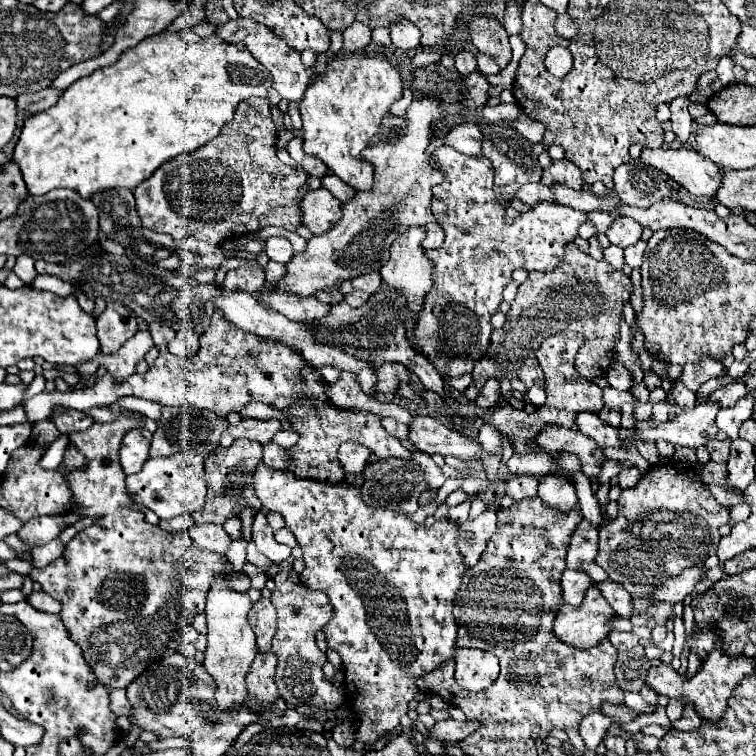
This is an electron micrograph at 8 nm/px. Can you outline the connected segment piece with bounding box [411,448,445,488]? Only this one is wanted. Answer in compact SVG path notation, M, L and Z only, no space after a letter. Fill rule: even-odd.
M413 448L411 452L413 452L415 462L421 466L423 474L425 474L427 488L441 488L441 486L443 486L443 482L445 482L445 476L443 476L441 468L439 468L439 466L433 462L431 454L427 454L427 452L419 450L419 448Z

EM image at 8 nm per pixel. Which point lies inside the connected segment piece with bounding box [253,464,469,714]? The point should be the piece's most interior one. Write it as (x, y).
(392, 581)

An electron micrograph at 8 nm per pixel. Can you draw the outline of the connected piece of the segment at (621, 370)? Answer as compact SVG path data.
M613 360L613 364L607 370L605 378L617 390L629 390L631 388L631 372L619 360Z

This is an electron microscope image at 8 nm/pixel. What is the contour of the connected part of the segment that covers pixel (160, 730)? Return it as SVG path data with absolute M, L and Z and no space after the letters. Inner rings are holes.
M175 652L155 664L151 664L135 682L127 686L127 700L131 702L135 714L131 722L139 724L145 730L155 732L159 738L171 736L185 736L189 738L199 726L215 722L221 710L215 706L215 680L195 658L185 658L183 654ZM173 696L175 704L173 704Z

